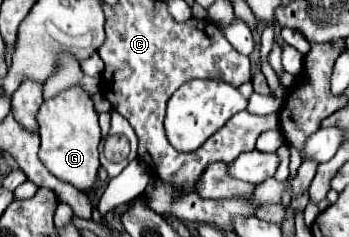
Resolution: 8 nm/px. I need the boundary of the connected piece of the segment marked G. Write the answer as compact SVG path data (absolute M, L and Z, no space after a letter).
M70 87L68 91L58 93L54 99L44 101L36 119L40 125L38 157L44 163L44 167L56 179L70 183L84 193L90 193L96 185L96 171L100 165L98 163L100 125L98 125L98 113L92 107L90 95L80 87Z

